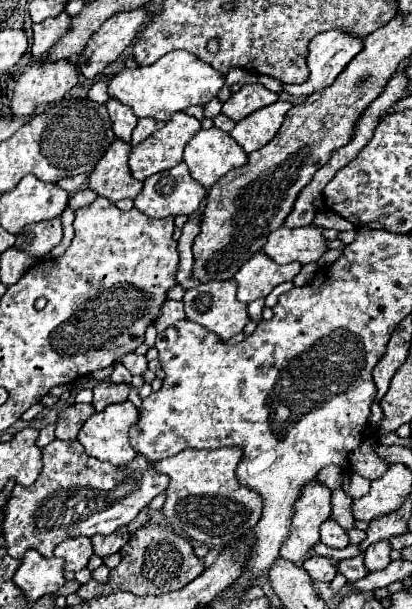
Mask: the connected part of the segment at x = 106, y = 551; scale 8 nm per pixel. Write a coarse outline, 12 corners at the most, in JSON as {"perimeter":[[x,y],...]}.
{"perimeter":[[129,529],[91,537],[95,555],[107,557],[129,541]]}

